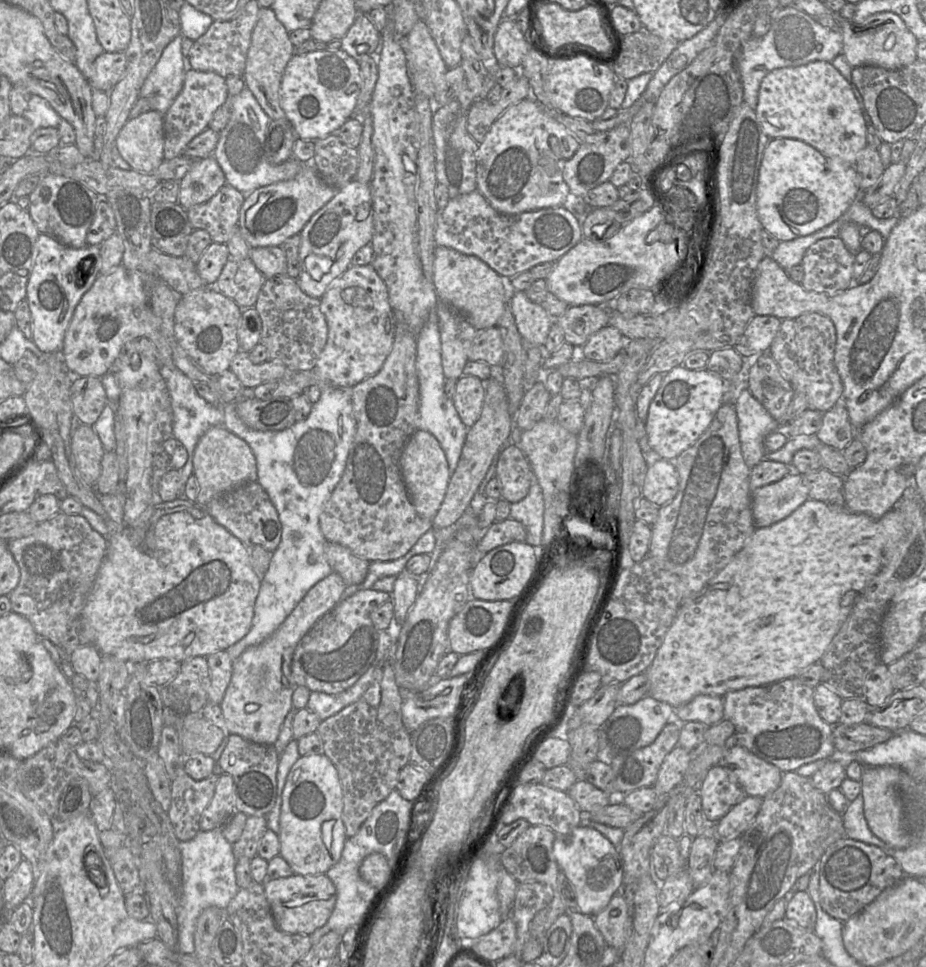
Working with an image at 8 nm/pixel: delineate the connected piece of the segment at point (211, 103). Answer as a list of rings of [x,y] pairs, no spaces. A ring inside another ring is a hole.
[[[187,69],[182,90],[163,115],[164,159],[170,160],[181,156],[186,145],[208,127],[214,113],[226,103],[228,98],[228,88],[224,77],[211,71]]]

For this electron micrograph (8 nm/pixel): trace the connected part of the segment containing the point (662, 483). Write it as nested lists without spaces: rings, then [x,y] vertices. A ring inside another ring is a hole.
[[[660,458],[647,468],[642,496],[660,507],[676,496],[678,487],[679,475],[674,462]]]

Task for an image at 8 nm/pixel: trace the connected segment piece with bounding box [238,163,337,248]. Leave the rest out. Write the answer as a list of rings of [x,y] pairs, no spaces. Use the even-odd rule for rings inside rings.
[[[311,163],[304,164],[294,178],[259,187],[245,194],[238,227],[250,248],[280,246],[288,238],[300,233],[313,214],[334,197],[337,190],[320,178]]]

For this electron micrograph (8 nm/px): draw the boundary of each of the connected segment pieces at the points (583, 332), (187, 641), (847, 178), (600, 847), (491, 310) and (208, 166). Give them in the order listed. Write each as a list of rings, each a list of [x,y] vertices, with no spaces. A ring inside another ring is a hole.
[[[581,305],[569,306],[554,322],[563,330],[565,342],[580,349],[594,333],[609,325],[609,318],[609,307]]]
[[[183,495],[170,502],[162,502],[155,498],[155,501],[133,524],[120,527],[117,531],[111,532],[106,539],[107,547],[103,561],[80,616],[93,629],[92,645],[98,649],[101,655],[114,656],[130,666],[154,660],[174,660],[182,663],[193,657],[207,657],[219,651],[226,651],[249,632],[261,577],[253,569],[249,548],[218,524],[208,514],[205,507],[197,504],[196,501],[189,501]]]
[[[770,139],[760,166],[757,213],[765,230],[780,242],[806,236],[837,220],[860,196],[853,165],[828,157],[797,139]]]
[[[577,826],[568,834],[556,835],[553,854],[560,870],[572,883],[578,905],[584,914],[597,915],[620,892],[623,885],[623,865],[619,849],[597,830]]]
[[[436,246],[434,255],[433,285],[439,300],[465,317],[476,330],[495,327],[509,304],[511,278],[502,278],[476,256],[448,247]]]
[[[212,155],[196,159],[179,181],[178,203],[187,210],[209,200],[225,184],[225,175]]]

